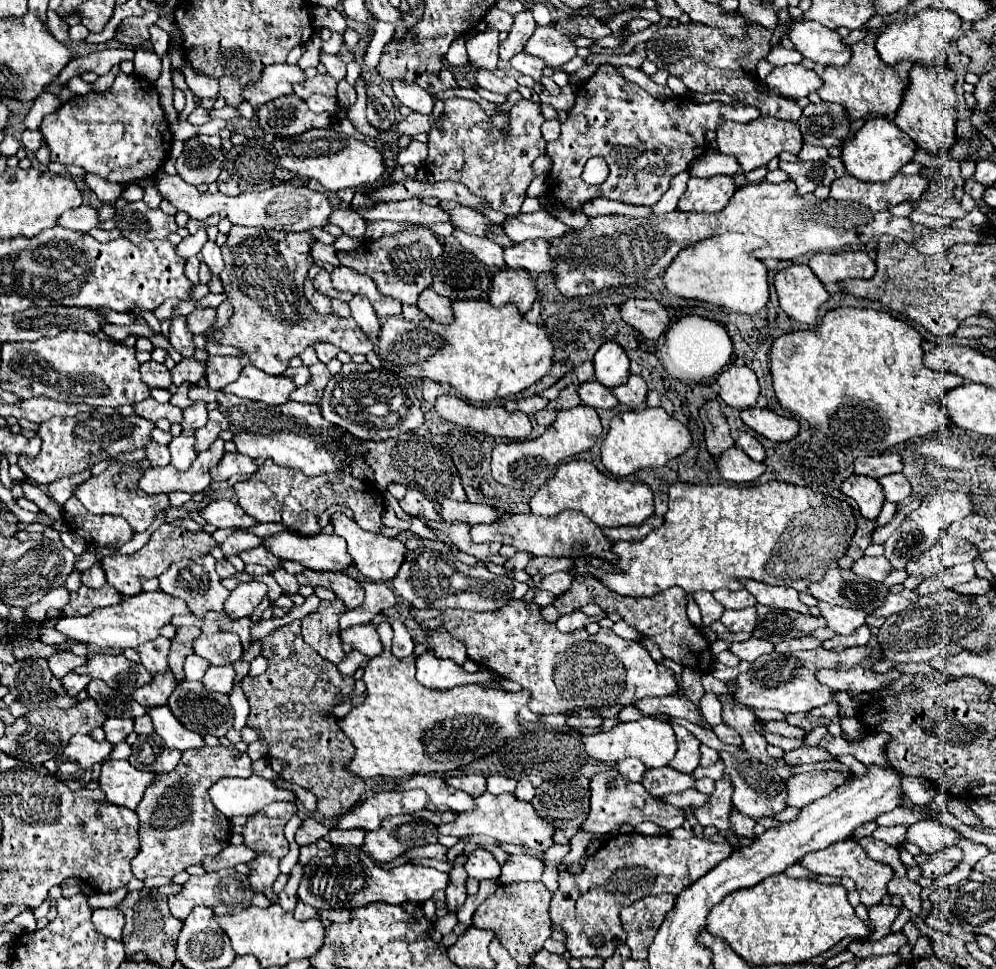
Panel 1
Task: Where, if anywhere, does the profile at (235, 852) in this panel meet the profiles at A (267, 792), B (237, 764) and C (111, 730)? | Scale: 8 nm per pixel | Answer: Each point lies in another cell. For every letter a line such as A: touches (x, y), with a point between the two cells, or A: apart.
A: apart
B: touches (213, 854)
C: apart

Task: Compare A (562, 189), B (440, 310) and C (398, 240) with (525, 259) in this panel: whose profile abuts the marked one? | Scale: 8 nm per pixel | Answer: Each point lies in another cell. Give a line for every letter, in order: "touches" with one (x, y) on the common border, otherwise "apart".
A: apart
B: apart
C: apart

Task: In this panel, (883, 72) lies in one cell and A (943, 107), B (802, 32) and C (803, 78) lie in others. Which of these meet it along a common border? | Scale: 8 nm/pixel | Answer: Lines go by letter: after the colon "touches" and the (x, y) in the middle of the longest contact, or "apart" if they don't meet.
A: touches (904, 92)
B: touches (841, 65)
C: touches (821, 80)

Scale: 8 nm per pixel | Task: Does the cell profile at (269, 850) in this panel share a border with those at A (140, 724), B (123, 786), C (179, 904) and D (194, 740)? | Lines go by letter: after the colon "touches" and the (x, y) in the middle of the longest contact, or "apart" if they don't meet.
A: apart
B: apart
C: touches (249, 885)
D: apart

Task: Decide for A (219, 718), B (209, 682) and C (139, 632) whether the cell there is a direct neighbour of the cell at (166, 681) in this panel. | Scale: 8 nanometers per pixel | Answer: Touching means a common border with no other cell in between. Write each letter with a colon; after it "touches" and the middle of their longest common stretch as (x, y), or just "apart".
A: touches (171, 694)
B: apart
C: apart

